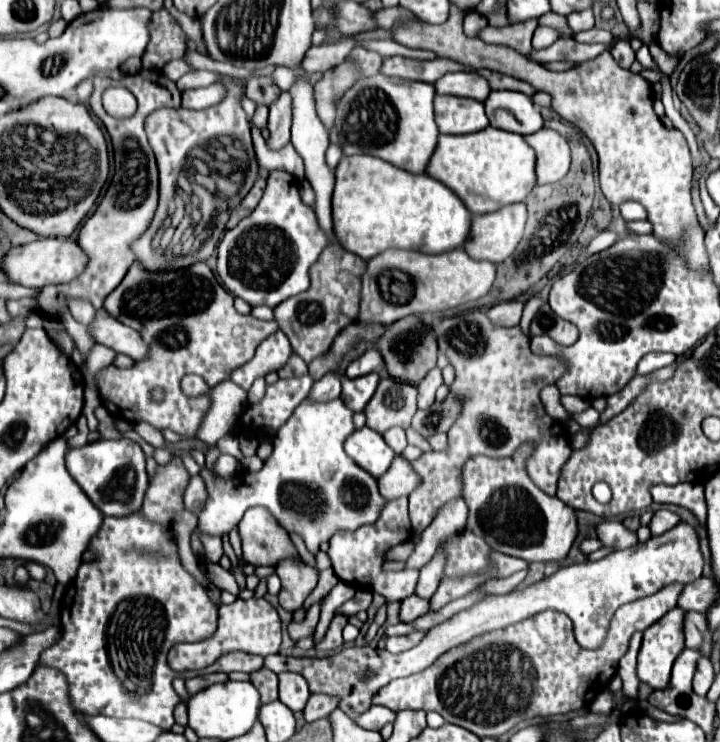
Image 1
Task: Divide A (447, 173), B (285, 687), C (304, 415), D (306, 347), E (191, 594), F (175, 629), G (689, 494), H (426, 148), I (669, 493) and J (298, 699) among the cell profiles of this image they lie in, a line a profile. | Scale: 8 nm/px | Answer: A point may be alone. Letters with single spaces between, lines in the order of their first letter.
A
B J
C
D
E F
G I
H

